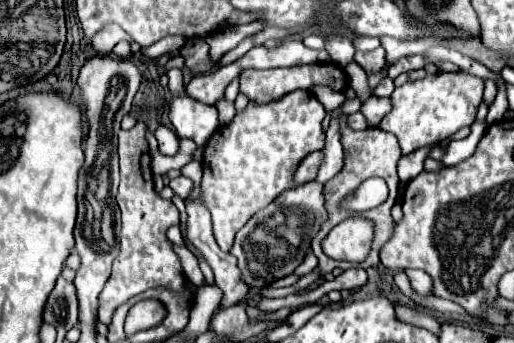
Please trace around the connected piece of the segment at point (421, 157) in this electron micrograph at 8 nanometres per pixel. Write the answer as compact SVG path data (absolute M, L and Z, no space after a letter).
M434 143L434 145L428 145L428 147L422 147L410 155L404 155L400 161L398 161L398 175L400 175L400 181L406 183L410 181L412 177L416 177L420 171L422 171L422 165L426 161L426 157L430 155L430 151L434 147L438 147L440 143Z

